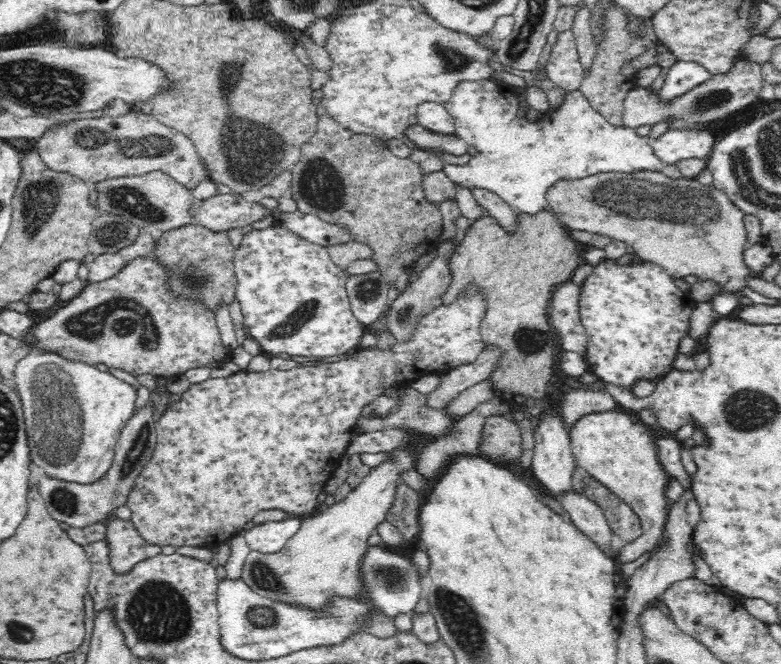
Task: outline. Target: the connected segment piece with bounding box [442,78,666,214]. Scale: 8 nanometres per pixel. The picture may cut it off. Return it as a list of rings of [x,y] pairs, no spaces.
[[[494,78],[460,79],[442,105],[454,120],[455,134],[462,138],[469,148],[478,150],[476,160],[488,158],[500,162],[500,164],[467,163],[463,167],[444,165],[444,174],[447,174],[452,182],[469,190],[474,186],[490,190],[518,212],[536,214],[548,208],[546,198],[548,190],[550,186],[562,180],[577,180],[604,173],[661,171],[666,166],[665,162],[655,156],[650,144],[652,138],[649,135],[638,135],[635,129],[609,124],[578,90],[568,91],[566,102],[562,106],[543,114],[536,122],[528,118],[518,118],[520,99],[518,99],[517,87],[497,82]]]

